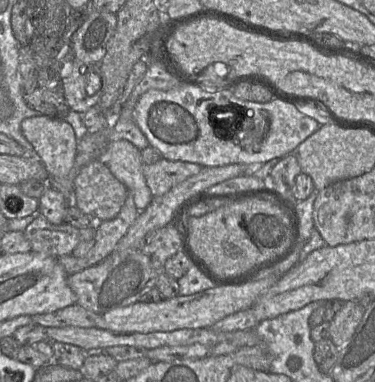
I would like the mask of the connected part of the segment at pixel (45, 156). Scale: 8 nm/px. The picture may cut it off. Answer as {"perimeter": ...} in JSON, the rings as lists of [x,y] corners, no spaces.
{"perimeter":[[[38,115],[24,119],[21,131],[52,179],[65,179],[69,176],[78,144],[69,123],[64,119]]]}

